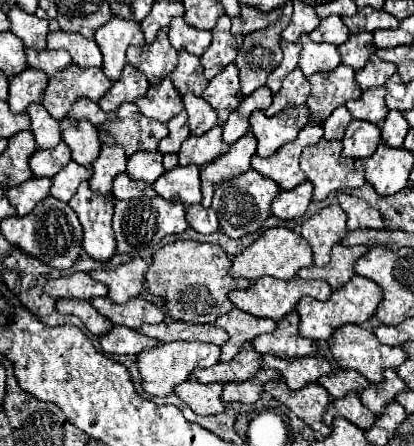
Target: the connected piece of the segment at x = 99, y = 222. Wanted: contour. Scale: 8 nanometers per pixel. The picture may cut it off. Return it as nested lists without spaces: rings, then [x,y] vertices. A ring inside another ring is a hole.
[[[82,183],[76,195],[68,201],[68,205],[76,211],[82,227],[84,241],[82,249],[94,261],[110,261],[116,253],[116,241],[112,231],[112,205],[114,199],[102,199],[102,195],[94,195],[88,183]]]

